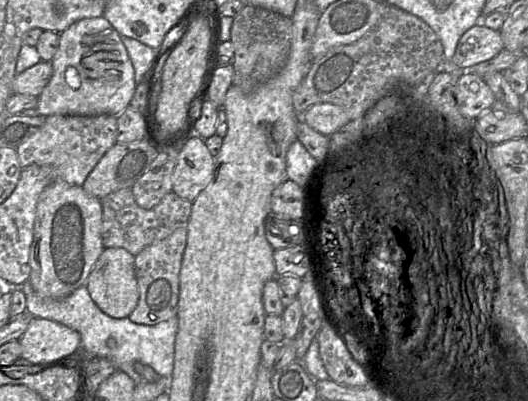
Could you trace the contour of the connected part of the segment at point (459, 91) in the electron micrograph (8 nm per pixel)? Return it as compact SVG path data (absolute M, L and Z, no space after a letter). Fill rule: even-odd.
M473 73L460 76L454 87L454 96L460 113L467 119L476 119L496 102L487 83Z

